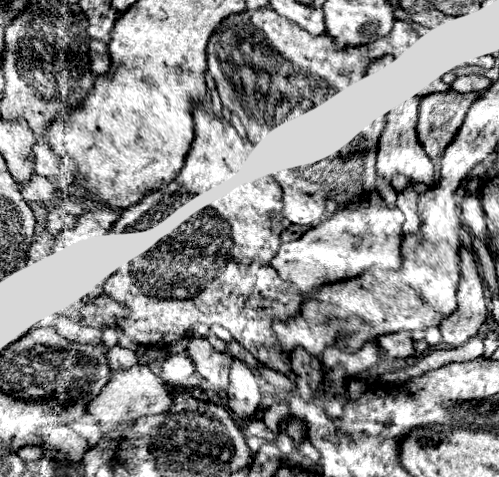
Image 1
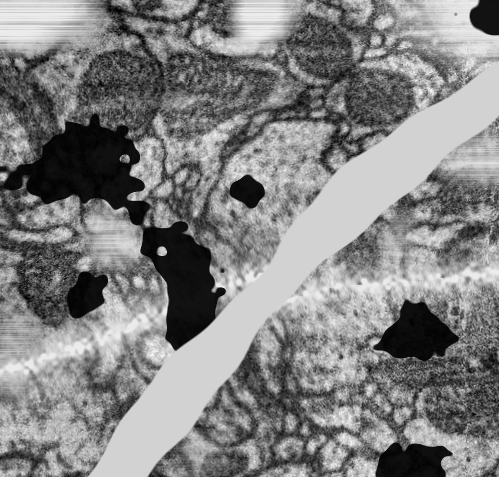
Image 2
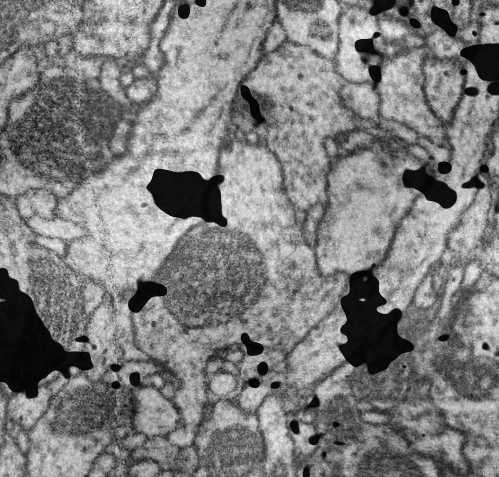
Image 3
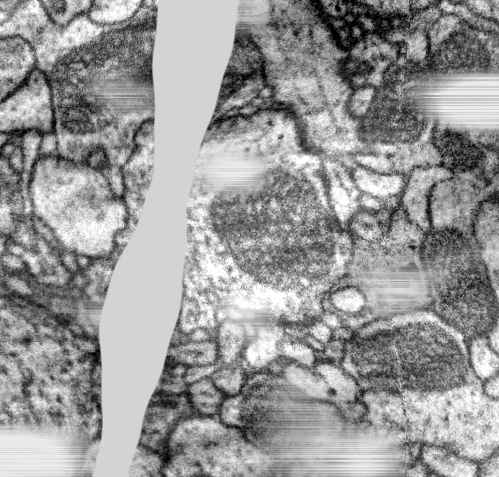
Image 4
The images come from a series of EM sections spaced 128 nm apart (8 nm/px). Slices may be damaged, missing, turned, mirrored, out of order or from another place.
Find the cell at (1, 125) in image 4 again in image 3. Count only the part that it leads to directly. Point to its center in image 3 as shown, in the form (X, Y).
(403, 102)

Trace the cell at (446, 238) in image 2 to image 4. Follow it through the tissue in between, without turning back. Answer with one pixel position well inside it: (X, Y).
(382, 186)

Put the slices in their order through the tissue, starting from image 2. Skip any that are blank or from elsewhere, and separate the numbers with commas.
2, 4, 1, 3

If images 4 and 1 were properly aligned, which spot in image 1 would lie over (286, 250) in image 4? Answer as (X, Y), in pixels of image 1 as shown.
(172, 266)

